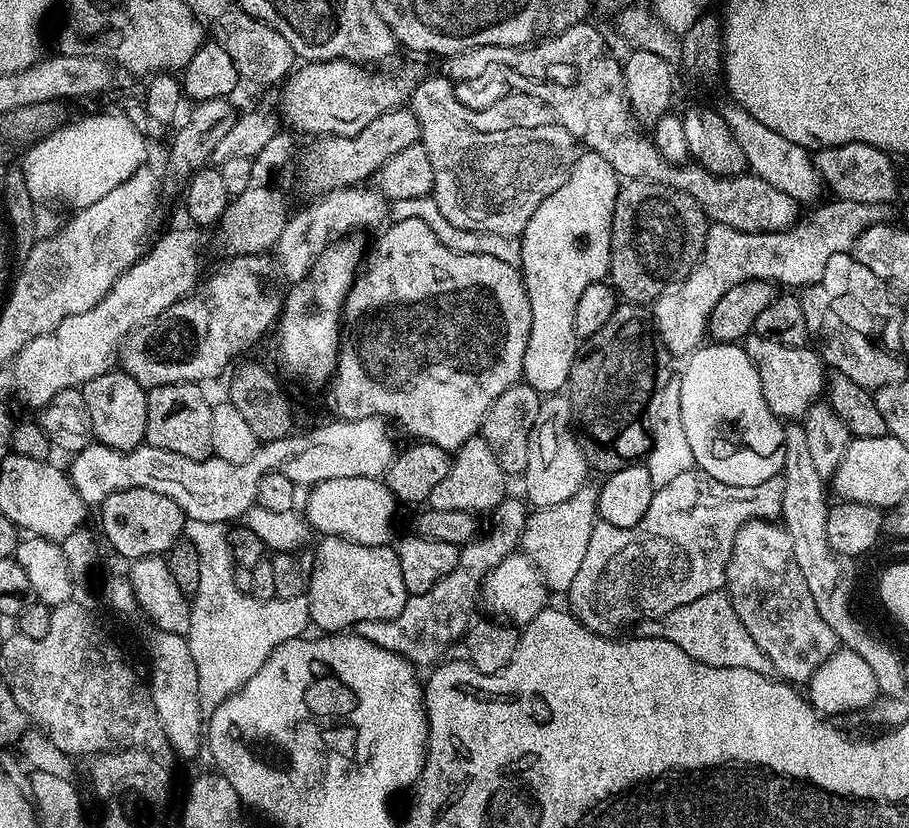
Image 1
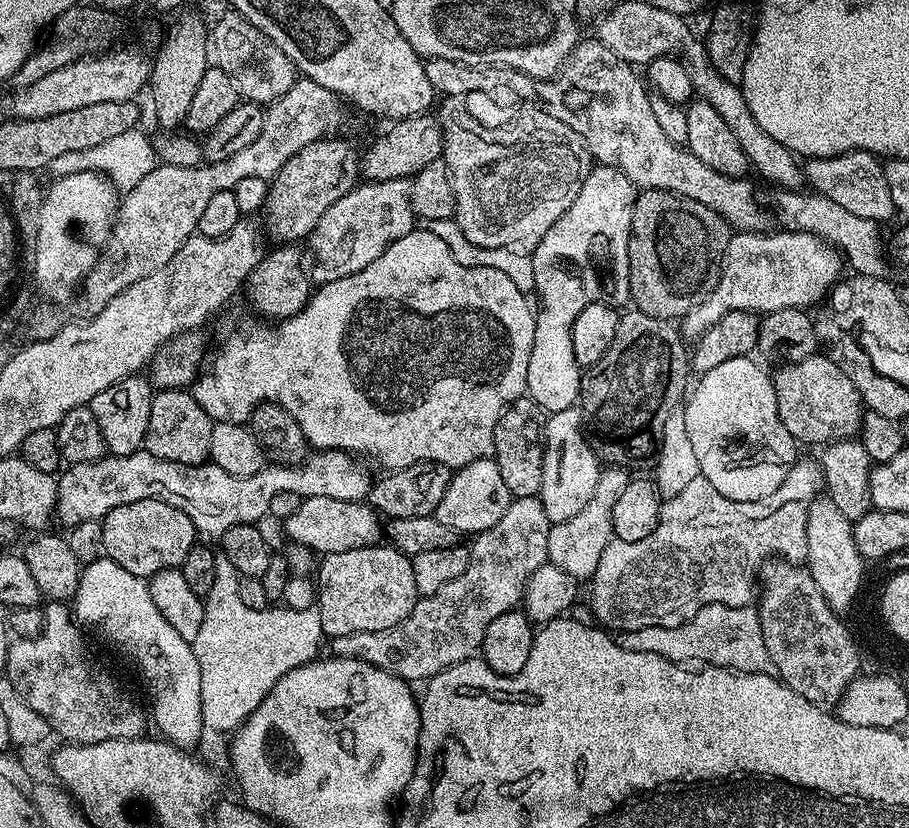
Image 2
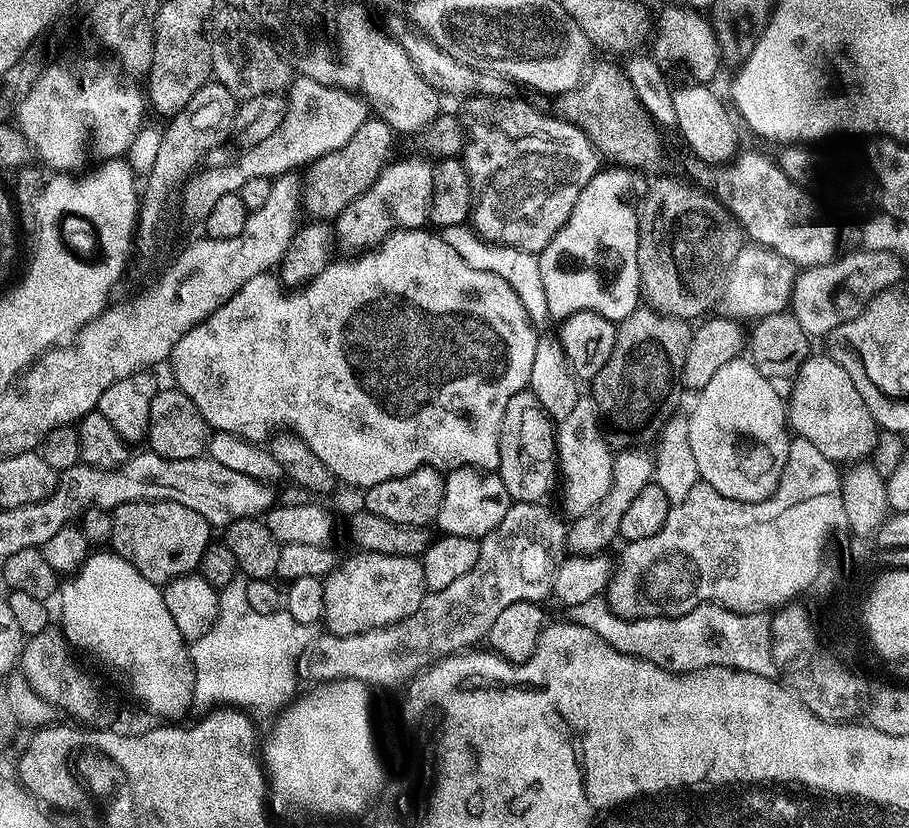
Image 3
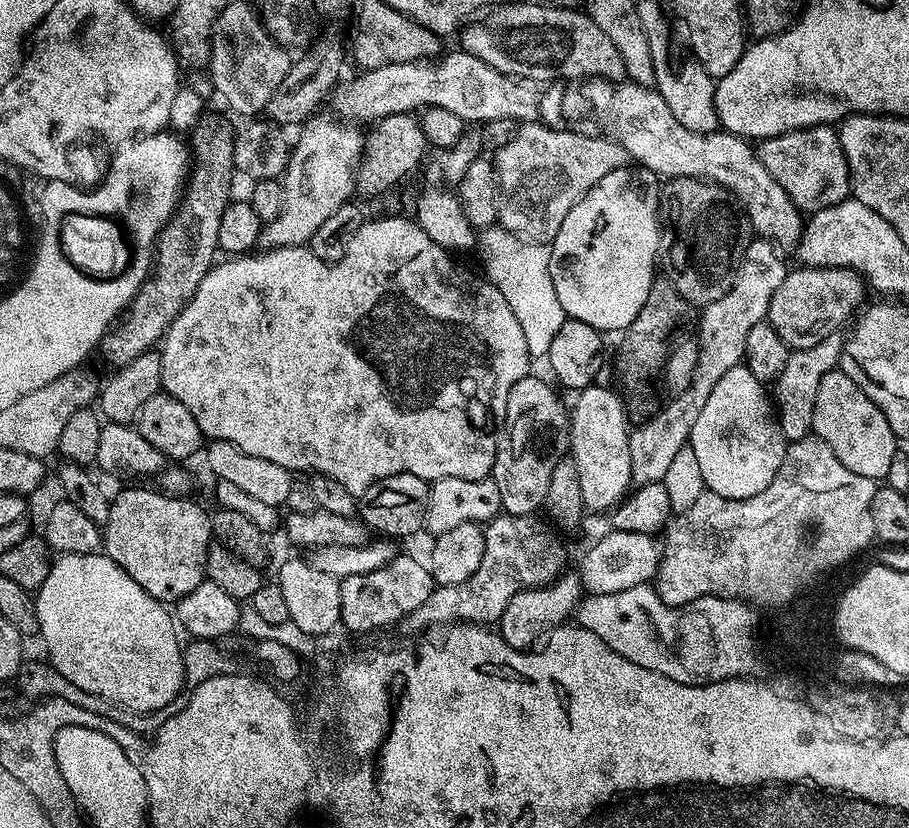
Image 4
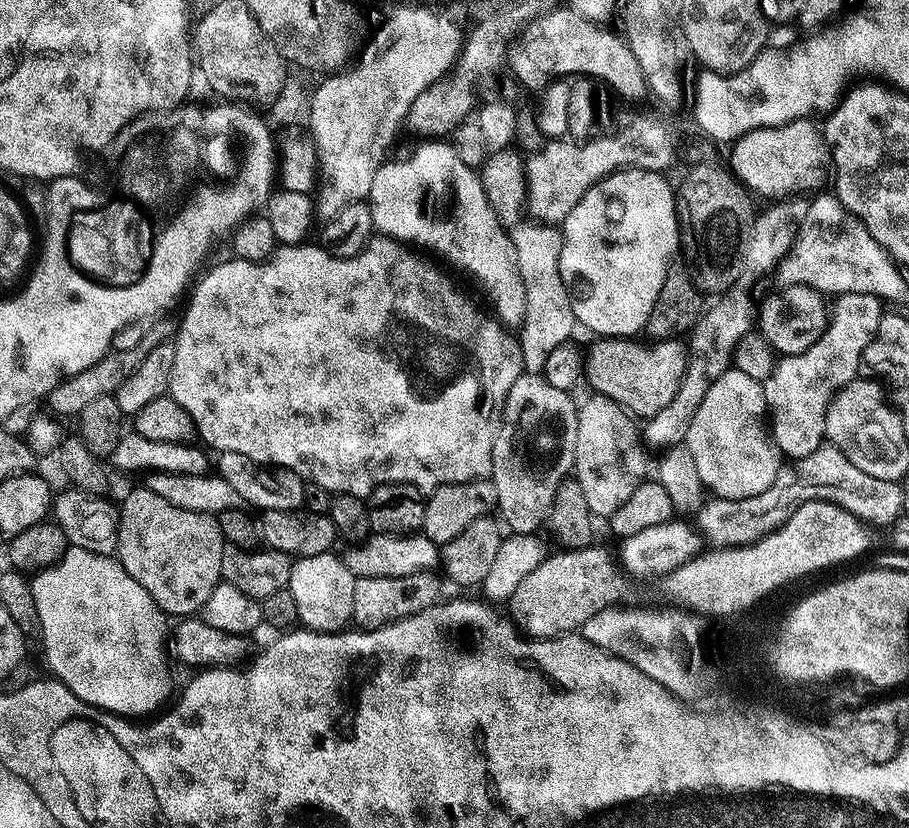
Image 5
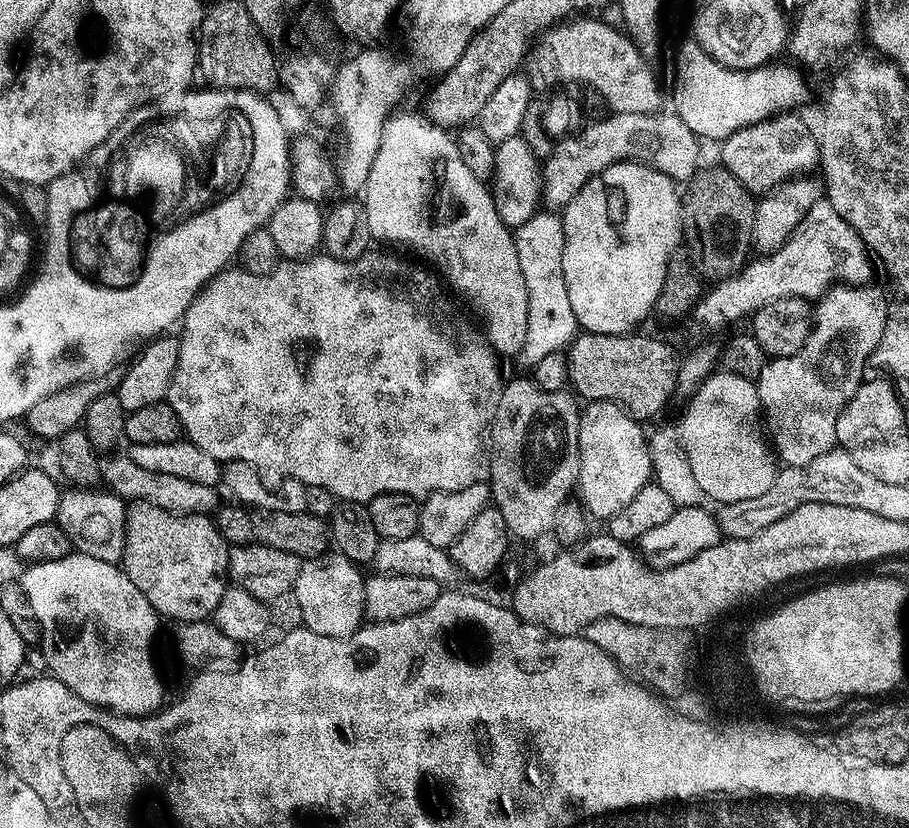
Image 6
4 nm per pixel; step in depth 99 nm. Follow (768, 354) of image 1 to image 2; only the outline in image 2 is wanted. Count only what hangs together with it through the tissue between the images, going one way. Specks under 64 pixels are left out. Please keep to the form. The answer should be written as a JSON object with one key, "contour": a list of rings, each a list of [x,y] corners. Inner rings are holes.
{"contour":[[[813,354],[779,366],[781,368],[772,376],[778,414],[782,418],[782,426],[790,430],[797,442],[801,445],[827,446],[838,440],[855,437],[859,433],[862,415],[860,391],[828,355]]]}

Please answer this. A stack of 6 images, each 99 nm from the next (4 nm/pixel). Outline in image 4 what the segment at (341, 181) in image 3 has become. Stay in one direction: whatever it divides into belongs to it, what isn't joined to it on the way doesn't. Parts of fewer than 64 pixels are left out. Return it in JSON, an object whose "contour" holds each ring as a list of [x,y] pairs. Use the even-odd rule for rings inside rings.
{"contour":[[[412,112],[392,113],[389,117],[382,117],[371,125],[372,133],[367,133],[364,141],[364,155],[360,158],[360,167],[356,169],[356,192],[364,196],[380,196],[388,192],[399,180],[404,180],[419,164],[425,161],[430,151],[430,145],[424,133],[423,123],[416,120]]]}

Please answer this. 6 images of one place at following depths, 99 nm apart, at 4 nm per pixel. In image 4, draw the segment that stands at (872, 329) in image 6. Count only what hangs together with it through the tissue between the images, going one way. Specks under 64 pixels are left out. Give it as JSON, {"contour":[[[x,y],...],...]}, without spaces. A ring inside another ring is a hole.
{"contour":[[[839,331],[829,336],[814,347],[795,350],[789,355],[786,370],[774,382],[774,408],[778,413],[780,429],[784,432],[785,441],[801,440],[812,432],[812,415],[814,398],[820,385],[820,379],[837,367],[840,351],[844,349],[845,337]]]}

